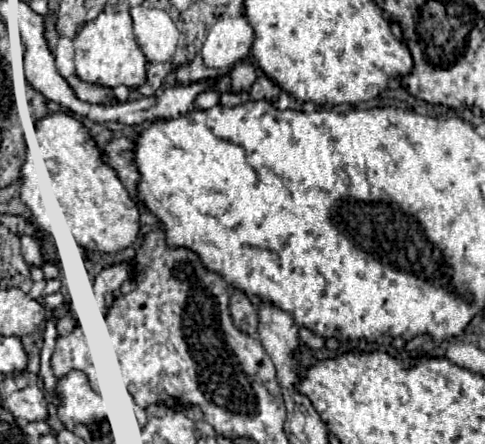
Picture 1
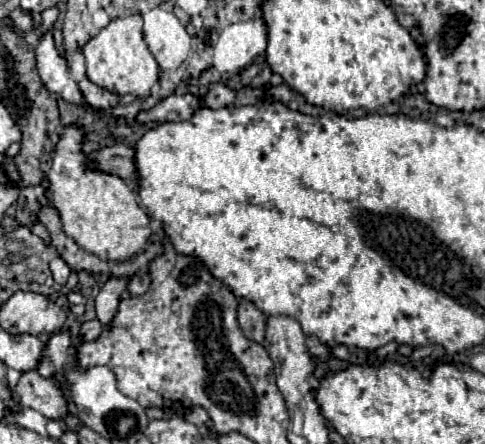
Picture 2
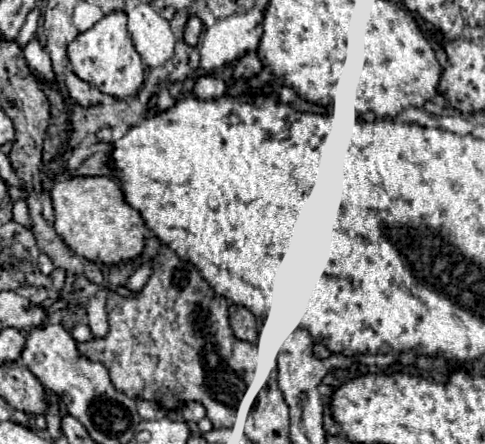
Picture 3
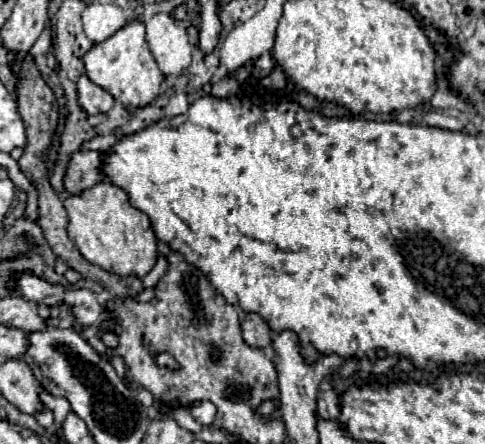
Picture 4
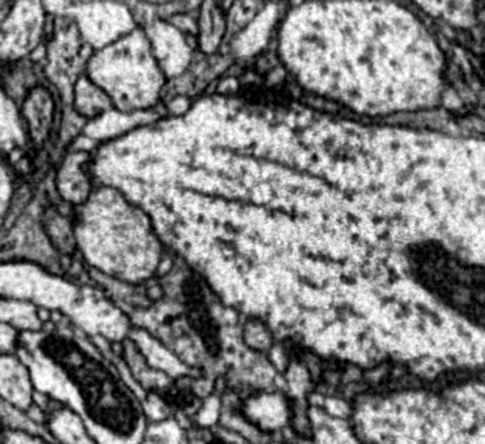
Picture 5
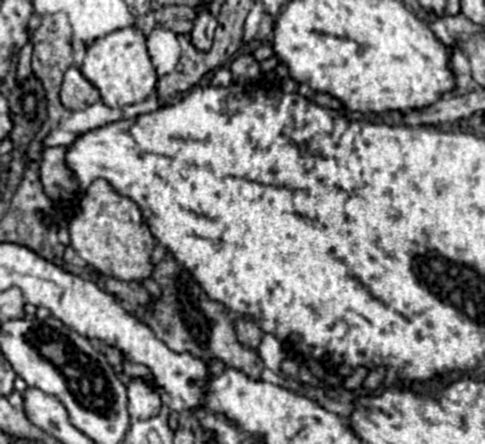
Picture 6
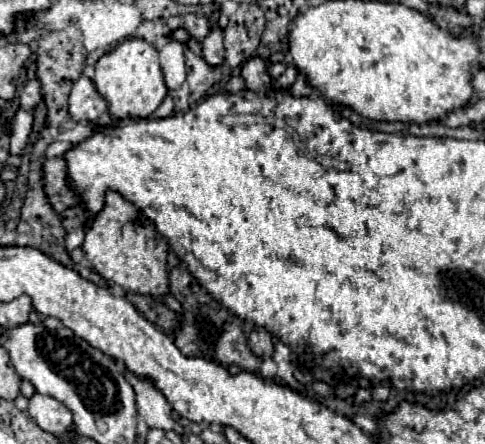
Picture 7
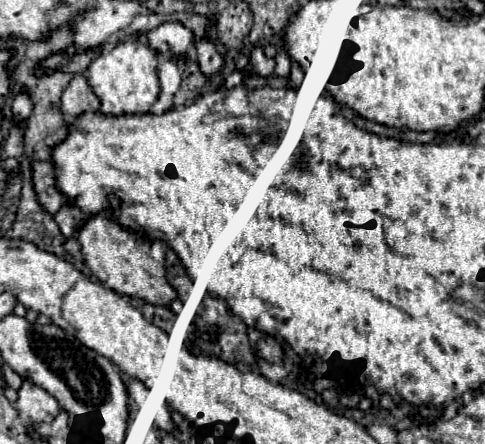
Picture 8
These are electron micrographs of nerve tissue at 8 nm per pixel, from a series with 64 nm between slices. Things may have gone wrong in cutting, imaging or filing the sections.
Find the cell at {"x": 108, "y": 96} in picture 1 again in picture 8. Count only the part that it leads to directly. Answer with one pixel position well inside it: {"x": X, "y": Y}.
{"x": 79, "y": 98}

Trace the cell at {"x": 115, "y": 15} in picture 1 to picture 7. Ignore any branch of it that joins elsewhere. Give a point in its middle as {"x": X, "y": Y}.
{"x": 130, "y": 78}

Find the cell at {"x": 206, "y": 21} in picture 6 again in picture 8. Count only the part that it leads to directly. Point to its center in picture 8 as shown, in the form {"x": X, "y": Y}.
{"x": 210, "y": 63}

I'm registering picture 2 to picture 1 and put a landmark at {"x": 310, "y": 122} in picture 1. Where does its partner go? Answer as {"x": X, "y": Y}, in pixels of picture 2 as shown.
{"x": 319, "y": 125}

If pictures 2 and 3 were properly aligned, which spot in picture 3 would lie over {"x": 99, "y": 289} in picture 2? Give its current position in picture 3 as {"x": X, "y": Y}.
{"x": 88, "y": 285}

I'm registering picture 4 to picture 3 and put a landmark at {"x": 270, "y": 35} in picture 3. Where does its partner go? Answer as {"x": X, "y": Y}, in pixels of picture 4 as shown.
{"x": 280, "y": 38}

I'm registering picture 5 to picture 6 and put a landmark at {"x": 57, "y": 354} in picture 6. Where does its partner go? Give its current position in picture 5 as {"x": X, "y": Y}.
{"x": 69, "y": 362}

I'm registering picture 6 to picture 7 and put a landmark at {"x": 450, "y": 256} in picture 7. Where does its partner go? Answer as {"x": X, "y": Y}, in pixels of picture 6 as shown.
{"x": 439, "y": 251}

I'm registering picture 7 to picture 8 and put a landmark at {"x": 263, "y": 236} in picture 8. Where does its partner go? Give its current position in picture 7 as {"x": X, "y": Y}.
{"x": 257, "y": 233}

